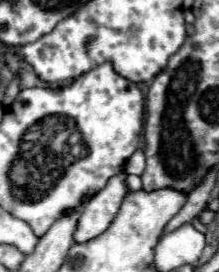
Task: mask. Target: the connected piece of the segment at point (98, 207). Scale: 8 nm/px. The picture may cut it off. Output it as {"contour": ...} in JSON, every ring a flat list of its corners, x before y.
{"contour":[[119,173,113,175,107,185,83,207,83,215,77,225,75,241,85,243,89,239,99,237,103,231,109,229,113,219,117,217,117,211,127,195,127,185,125,185,127,175]]}

